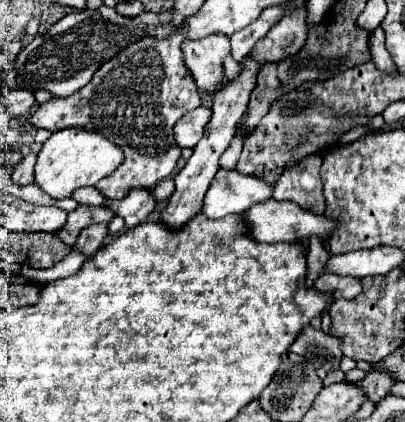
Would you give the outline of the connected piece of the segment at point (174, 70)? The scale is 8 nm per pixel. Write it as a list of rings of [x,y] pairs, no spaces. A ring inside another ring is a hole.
[[[180,33],[164,41],[136,41],[136,45],[128,45],[124,53],[118,53],[112,61],[106,61],[94,73],[92,81],[84,85],[84,89],[80,89],[80,93],[66,99],[54,97],[32,113],[32,123],[36,127],[44,127],[48,131],[60,131],[66,127],[82,127],[90,133],[98,133],[106,137],[108,141],[112,141],[124,151],[124,161],[118,165],[118,169],[106,179],[96,183],[96,189],[110,201],[124,199],[132,189],[150,191],[176,169],[176,163],[180,159],[180,147],[176,145],[172,127],[182,115],[186,115],[188,111],[200,105],[200,93],[196,85],[192,85],[192,77],[182,59],[182,51],[180,51],[182,41],[184,37],[180,37]]]

